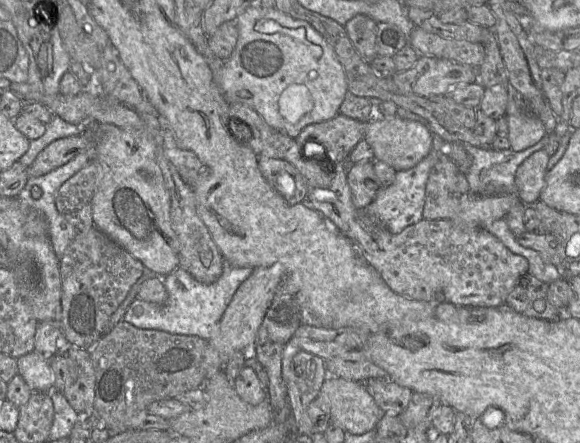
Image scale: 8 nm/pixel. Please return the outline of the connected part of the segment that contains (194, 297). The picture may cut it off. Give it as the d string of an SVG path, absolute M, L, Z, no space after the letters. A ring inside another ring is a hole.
M224 259L223 271L219 279L212 284L203 284L178 267L160 279L168 293L168 299L164 304L136 298L122 320L140 329L161 330L171 334L192 335L206 341L211 340L218 335L220 321L235 292L252 271L253 269L249 267L235 267Z

